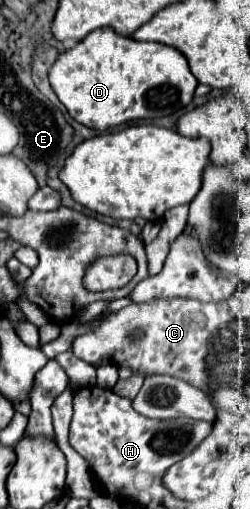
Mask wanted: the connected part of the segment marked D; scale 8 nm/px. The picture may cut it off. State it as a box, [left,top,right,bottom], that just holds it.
[48,30,198,130]

